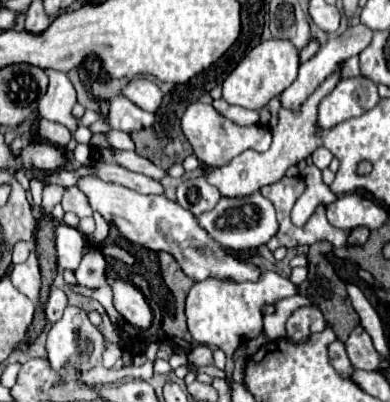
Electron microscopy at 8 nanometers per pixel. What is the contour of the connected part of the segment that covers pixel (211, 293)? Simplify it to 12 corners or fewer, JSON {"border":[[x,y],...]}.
{"border":[[287,277],[197,281],[187,329],[227,355],[263,331],[261,307],[297,293]]}

